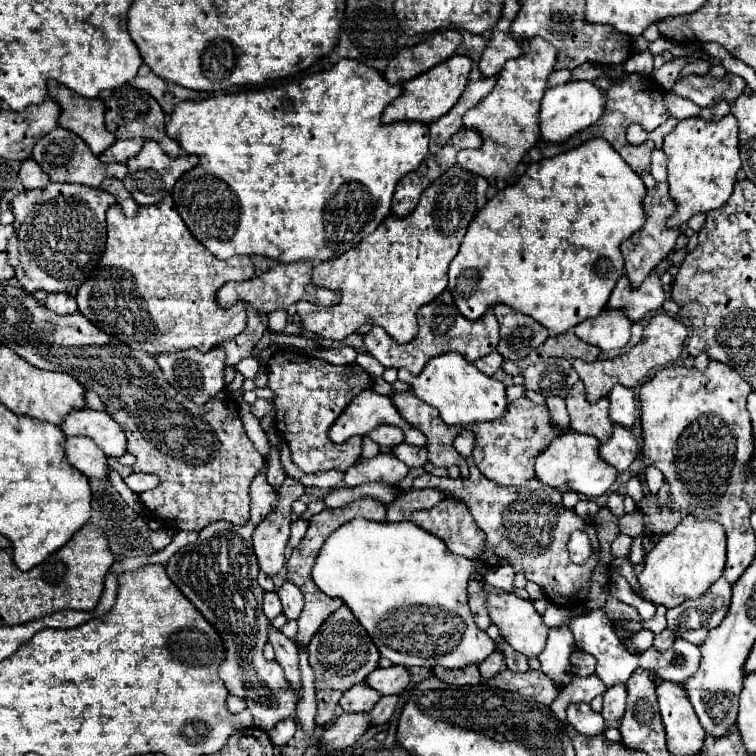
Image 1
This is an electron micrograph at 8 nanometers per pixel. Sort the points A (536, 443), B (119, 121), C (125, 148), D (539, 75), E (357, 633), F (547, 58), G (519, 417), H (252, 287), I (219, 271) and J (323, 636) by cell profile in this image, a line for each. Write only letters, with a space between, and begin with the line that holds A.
A G
B
C
D F
E J
H
I

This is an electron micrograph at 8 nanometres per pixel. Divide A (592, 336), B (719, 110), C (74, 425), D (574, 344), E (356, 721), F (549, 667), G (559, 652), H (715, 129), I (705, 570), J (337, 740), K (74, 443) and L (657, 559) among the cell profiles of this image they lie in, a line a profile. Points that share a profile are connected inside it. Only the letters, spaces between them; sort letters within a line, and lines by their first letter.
A
B
C
D
E J
F G
H
I L
K

